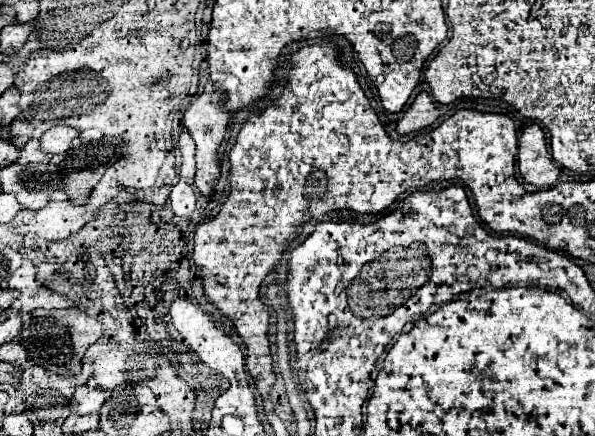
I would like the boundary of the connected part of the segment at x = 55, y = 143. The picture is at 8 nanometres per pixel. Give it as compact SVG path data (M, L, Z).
M54 126L50 130L46 130L38 142L40 142L40 150L48 152L48 154L62 154L68 150L70 142L78 136L78 132L70 126Z

